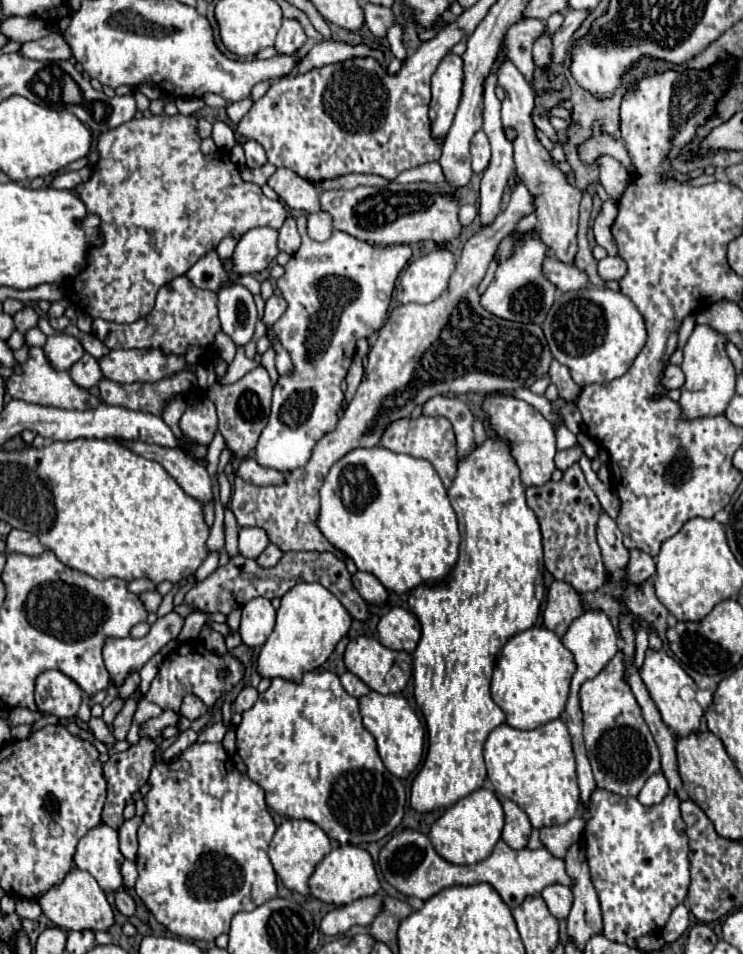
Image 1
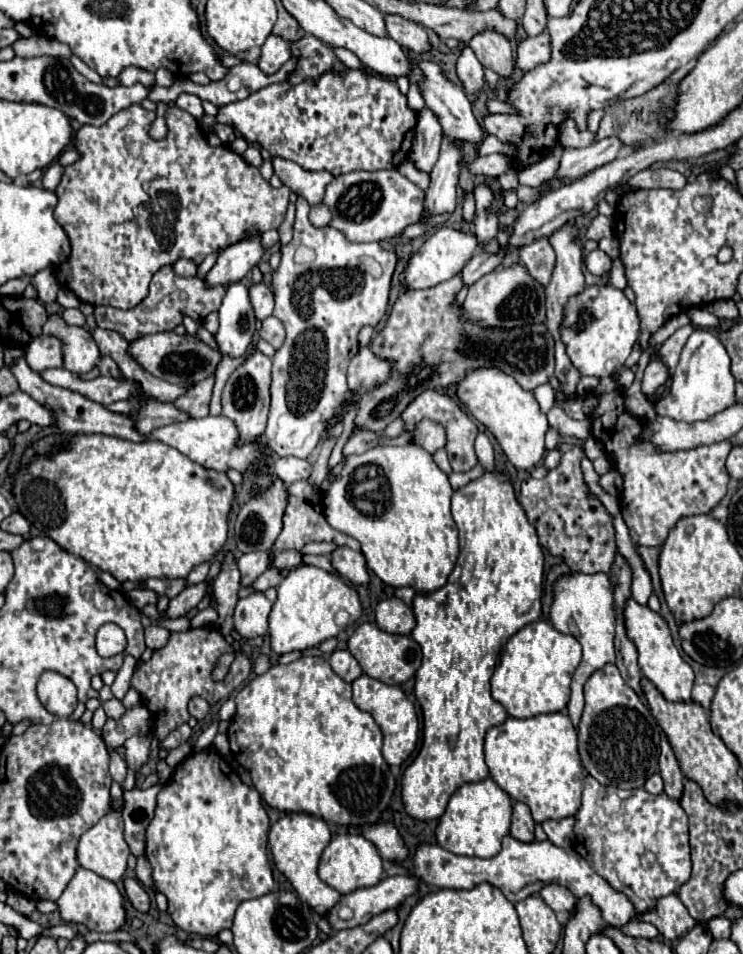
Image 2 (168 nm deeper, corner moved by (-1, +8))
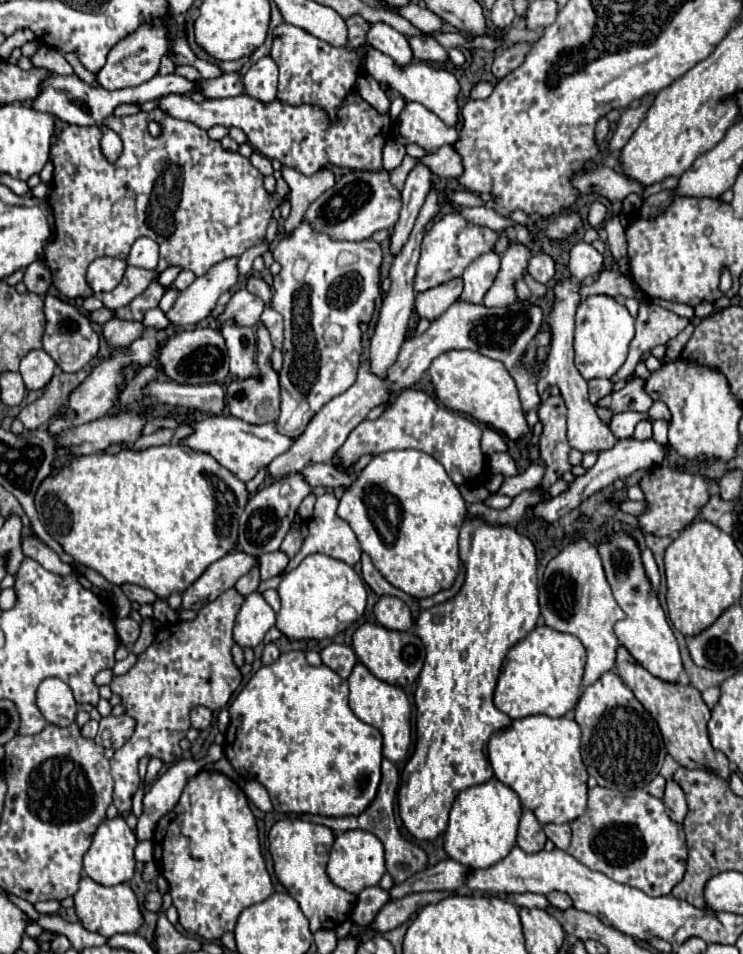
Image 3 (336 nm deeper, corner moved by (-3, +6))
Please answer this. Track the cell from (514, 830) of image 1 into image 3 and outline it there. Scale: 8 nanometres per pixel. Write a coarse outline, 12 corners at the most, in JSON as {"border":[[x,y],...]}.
{"border":[[523,809],[517,845],[527,853],[543,849],[541,823]]}

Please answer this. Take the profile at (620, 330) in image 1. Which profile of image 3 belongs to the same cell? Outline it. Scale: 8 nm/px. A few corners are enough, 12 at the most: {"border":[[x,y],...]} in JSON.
{"border":[[615,297],[577,309],[575,365],[589,381],[627,359],[635,321]]}

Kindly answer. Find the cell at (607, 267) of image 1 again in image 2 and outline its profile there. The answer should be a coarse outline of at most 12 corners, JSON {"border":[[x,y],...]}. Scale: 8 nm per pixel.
{"border":[[595,249],[585,255],[585,267],[593,275],[611,269],[611,259]]}

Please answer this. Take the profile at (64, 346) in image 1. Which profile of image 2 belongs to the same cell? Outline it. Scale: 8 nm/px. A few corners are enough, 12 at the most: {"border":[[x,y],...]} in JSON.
{"border":[[45,335],[25,349],[35,373],[63,367],[61,341]]}

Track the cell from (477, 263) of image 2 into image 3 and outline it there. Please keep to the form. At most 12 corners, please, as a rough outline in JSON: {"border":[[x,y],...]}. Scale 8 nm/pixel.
{"border":[[463,277],[417,293],[415,311],[433,321],[459,299]]}

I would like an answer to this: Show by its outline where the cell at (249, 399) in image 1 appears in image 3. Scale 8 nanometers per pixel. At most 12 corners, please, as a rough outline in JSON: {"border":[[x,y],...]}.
{"border":[[259,325],[259,377],[227,385],[229,413],[253,425],[279,417],[273,345]]}

